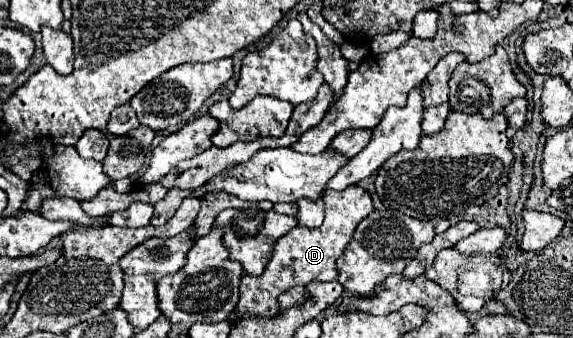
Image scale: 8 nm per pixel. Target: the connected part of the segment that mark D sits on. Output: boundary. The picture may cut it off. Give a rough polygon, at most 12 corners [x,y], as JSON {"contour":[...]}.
{"contour":[[359,186],[327,190],[321,228],[277,240],[241,276],[239,316],[277,318],[293,286],[337,280],[335,260],[373,212]]}

